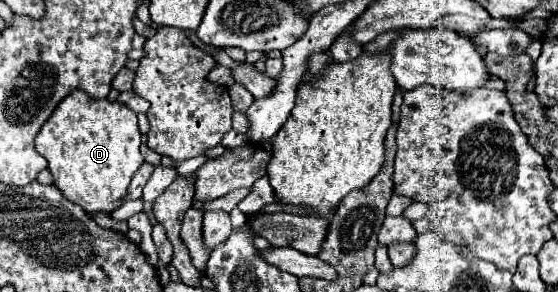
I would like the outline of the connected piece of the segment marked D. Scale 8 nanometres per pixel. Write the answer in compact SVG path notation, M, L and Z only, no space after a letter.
M74 90L70 96L66 96L54 110L54 114L48 118L48 122L42 126L42 130L36 136L36 152L42 154L48 160L48 170L54 176L56 188L74 204L84 208L86 212L102 212L110 214L114 208L120 208L122 196L126 196L126 188L134 176L134 172L142 166L144 158L140 154L140 142L142 134L138 130L136 114L118 102L102 100L90 100L86 92Z

